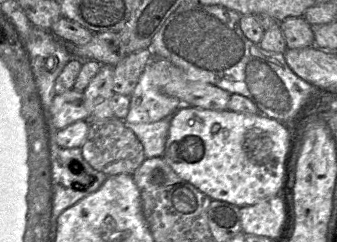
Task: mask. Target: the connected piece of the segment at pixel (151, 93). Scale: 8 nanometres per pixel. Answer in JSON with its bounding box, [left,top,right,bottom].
[123,70,180,124]

